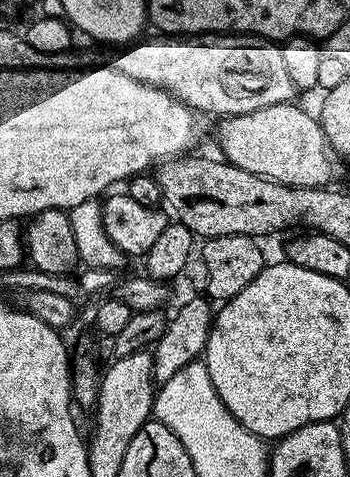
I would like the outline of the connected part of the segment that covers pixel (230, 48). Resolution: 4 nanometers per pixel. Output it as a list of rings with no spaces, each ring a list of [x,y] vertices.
[[[231,32],[156,37],[160,38],[152,38],[149,42],[137,40],[117,49],[120,51],[110,61],[111,68],[130,80],[173,94],[193,111],[220,114],[224,118],[293,101],[294,87],[286,72],[280,46],[267,38]]]

